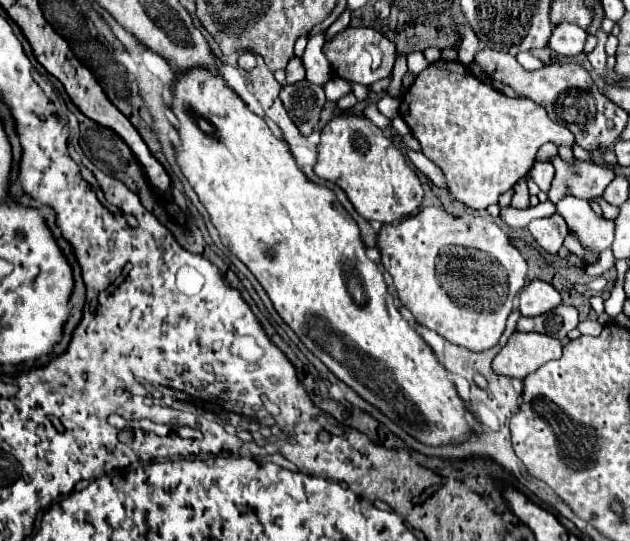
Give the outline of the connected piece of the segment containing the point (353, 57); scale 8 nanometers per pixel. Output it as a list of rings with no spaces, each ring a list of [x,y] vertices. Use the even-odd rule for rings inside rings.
[[[345,28],[343,32],[339,32],[331,42],[327,42],[323,46],[323,52],[327,56],[327,60],[331,62],[331,68],[333,72],[339,76],[339,78],[345,78],[345,80],[351,80],[351,82],[359,82],[359,84],[365,84],[365,86],[371,86],[373,82],[381,80],[381,78],[387,78],[393,70],[393,64],[395,64],[395,44],[391,40],[387,40],[385,36],[381,36],[379,32],[375,32],[373,28]],[[367,46],[379,46],[381,52],[383,52],[383,62],[379,68],[371,68],[371,54],[365,50]]]

